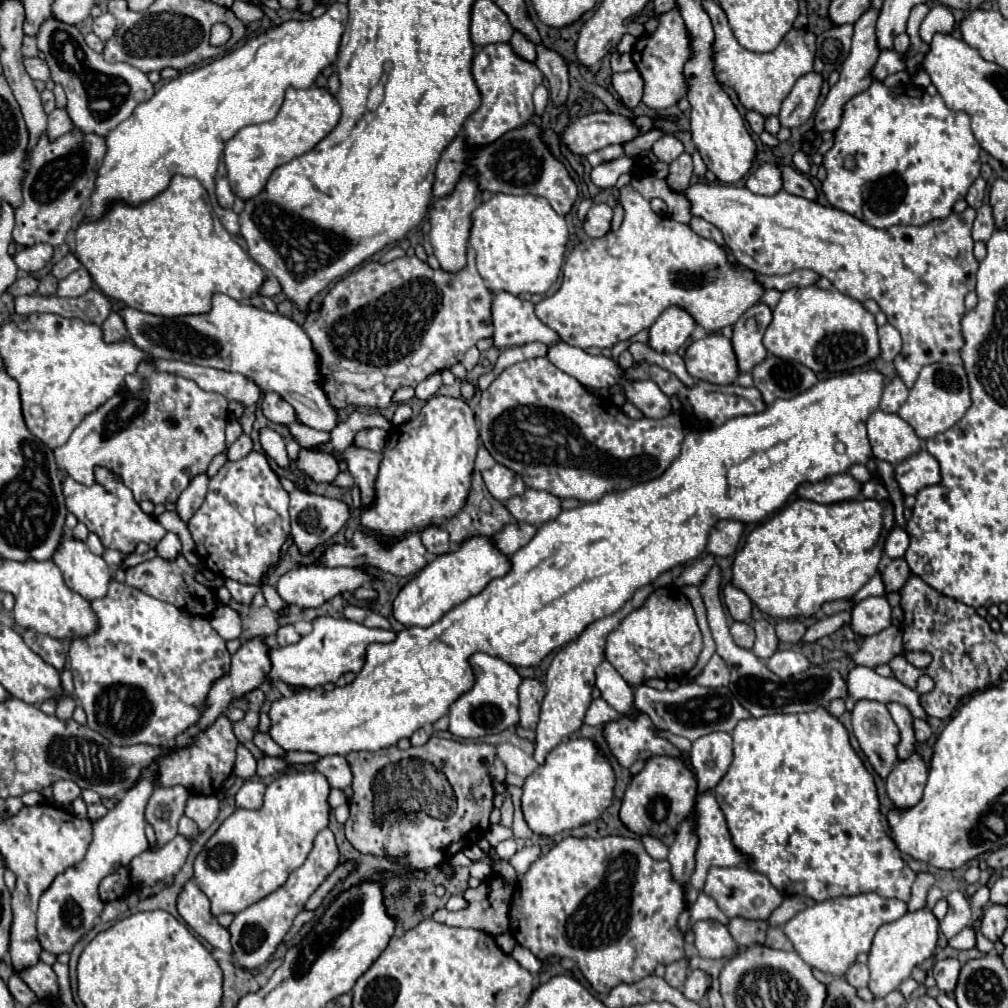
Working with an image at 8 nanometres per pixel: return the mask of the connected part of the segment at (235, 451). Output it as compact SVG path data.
M242 434L242 436L230 446L228 458L230 458L230 460L240 460L240 458L244 458L250 450L252 450L252 438L250 438L248 434Z

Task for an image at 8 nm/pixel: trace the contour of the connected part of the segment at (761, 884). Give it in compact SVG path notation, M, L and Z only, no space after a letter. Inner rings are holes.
M734 866L734 868L712 868L708 870L708 878L702 890L706 896L714 898L718 902L718 908L728 916L728 918L746 918L746 920L768 920L770 914L782 904L784 896L770 884L770 880L754 872L752 868L746 866Z

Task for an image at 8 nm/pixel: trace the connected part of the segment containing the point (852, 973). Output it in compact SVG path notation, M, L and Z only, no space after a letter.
M854 964L850 966L850 970L846 972L846 982L854 988L862 988L868 984L868 966L866 964Z

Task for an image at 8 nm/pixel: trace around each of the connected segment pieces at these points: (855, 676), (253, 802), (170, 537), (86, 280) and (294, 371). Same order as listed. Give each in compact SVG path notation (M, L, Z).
M856 666L848 674L848 698L846 710L852 712L858 700L878 700L878 702L900 702L904 704L914 718L928 720L920 704L920 696L934 688L934 681L927 675L919 678L915 689L902 686L896 678L882 678L874 670L864 666Z
M248 780L236 794L236 806L238 808L248 808L248 810L258 810L262 808L262 798L264 798L266 786L260 780Z
M168 532L166 538L156 546L156 552L158 552L158 556L172 560L172 558L176 558L180 554L180 548L182 548L180 546L180 538L176 534Z
M78 268L76 272L72 272L64 280L60 280L56 294L60 298L78 298L78 296L84 296L90 288L92 288L92 278L90 278L88 270Z
M214 294L212 308L204 314L164 318L128 306L118 310L118 314L132 342L150 356L240 372L252 378L262 392L278 392L286 402L292 402L302 424L326 432L336 426L336 410L328 406L324 390L316 386L316 362L320 358L312 342L308 342L308 334L294 320L238 302L226 294Z

